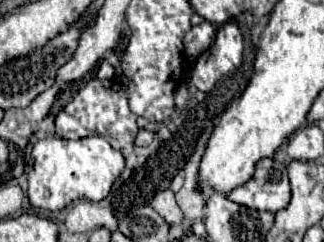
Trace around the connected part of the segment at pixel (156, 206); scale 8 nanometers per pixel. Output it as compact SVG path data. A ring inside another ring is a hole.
M170 189L158 193L150 203L152 203L152 209L160 217L164 217L170 225L182 225L184 215L182 215L182 211L180 211L180 207L178 207L178 203L174 199L174 193Z

